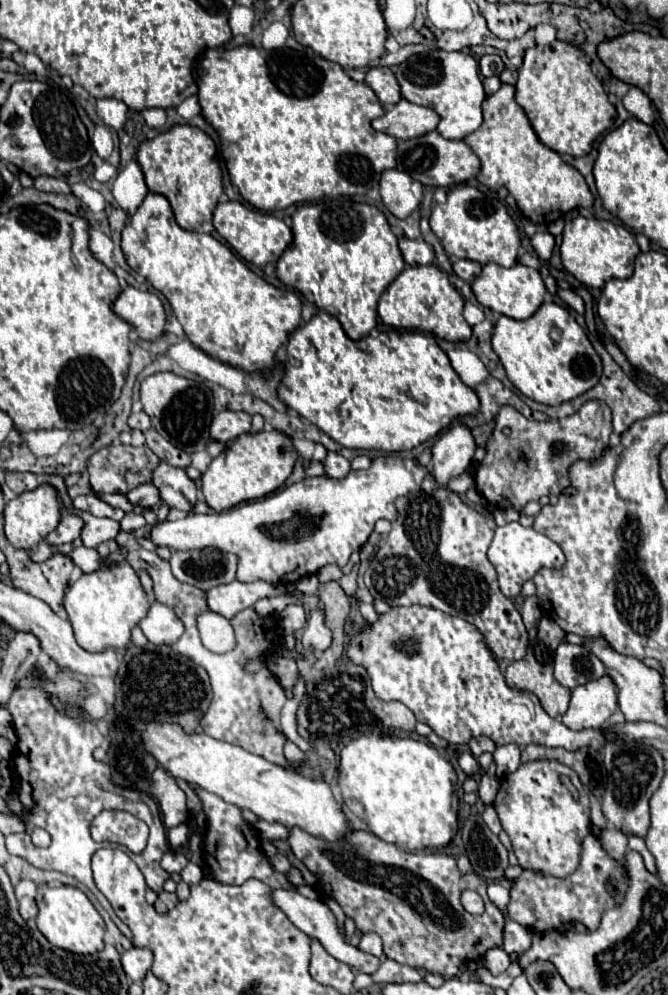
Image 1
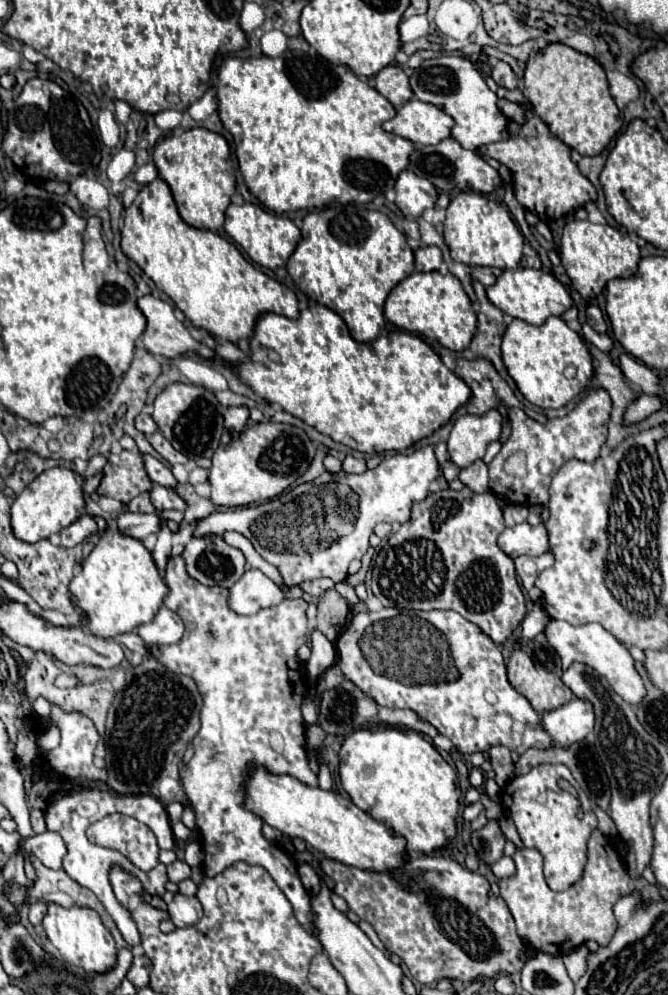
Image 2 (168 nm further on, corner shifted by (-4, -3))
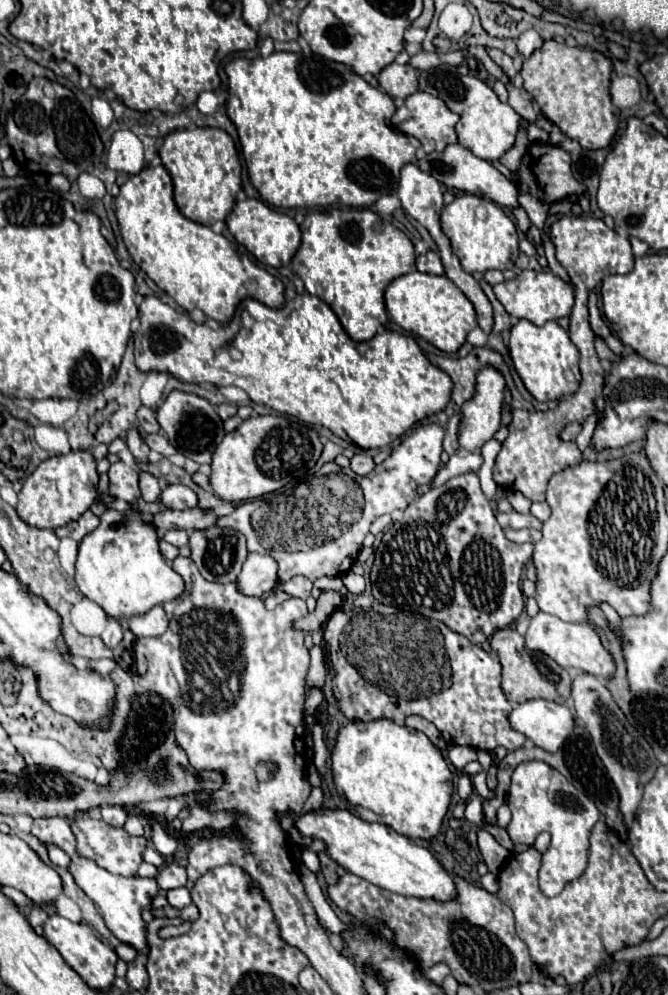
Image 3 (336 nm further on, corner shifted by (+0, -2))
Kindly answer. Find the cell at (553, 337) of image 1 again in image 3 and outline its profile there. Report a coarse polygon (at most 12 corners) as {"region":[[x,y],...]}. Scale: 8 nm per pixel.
{"region":[[554,320],[510,330],[510,358],[538,400],[577,392],[580,352]]}

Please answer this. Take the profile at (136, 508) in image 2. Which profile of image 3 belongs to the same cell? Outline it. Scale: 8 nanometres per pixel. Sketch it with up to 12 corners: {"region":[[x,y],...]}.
{"region":[[140,472],[140,492],[146,502],[160,496],[158,480]]}

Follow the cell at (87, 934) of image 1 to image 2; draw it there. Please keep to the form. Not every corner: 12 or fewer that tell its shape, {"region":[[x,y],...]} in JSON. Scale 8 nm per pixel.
{"region":[[48,903],[44,931],[86,973],[116,965],[96,911]]}

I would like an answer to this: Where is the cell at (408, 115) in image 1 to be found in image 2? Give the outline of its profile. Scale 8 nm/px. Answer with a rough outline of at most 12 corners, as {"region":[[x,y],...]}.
{"region":[[420,99],[404,103],[384,123],[414,145],[450,137],[454,119]]}

